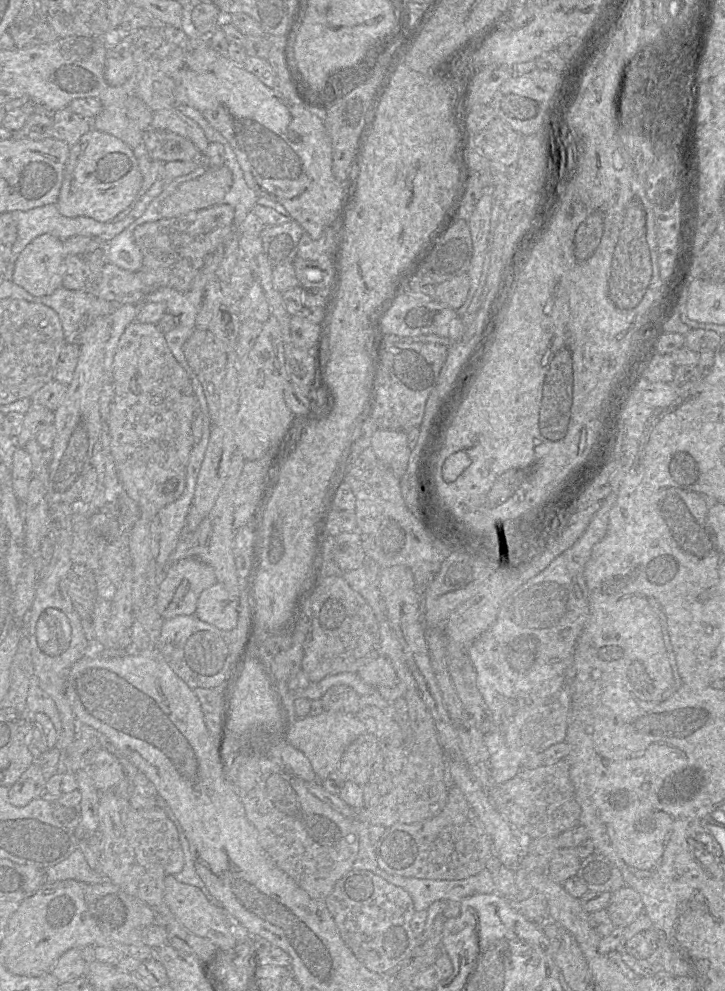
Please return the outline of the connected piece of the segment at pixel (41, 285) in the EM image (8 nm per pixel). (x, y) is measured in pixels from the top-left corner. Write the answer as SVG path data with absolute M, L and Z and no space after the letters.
M50 234L33 239L19 255L14 282L33 296L47 296L62 286L63 242Z

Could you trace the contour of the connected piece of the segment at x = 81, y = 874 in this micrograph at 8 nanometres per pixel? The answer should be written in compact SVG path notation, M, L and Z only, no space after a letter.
M77 849L65 860L45 871L45 883L73 879L81 883L108 883L109 878L101 872L93 870L87 863L83 853Z

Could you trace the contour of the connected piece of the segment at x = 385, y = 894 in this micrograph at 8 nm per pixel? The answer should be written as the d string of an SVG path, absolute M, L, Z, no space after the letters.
M352 869L335 885L325 899L342 939L371 971L385 974L406 959L412 959L417 936L411 929L416 912L411 895L368 870Z

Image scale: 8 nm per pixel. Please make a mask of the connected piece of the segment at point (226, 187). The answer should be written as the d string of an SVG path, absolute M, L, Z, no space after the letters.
M218 142L208 144L209 167L195 179L180 184L163 201L161 218L174 218L192 211L223 203L233 183L231 170L223 164L224 147Z

